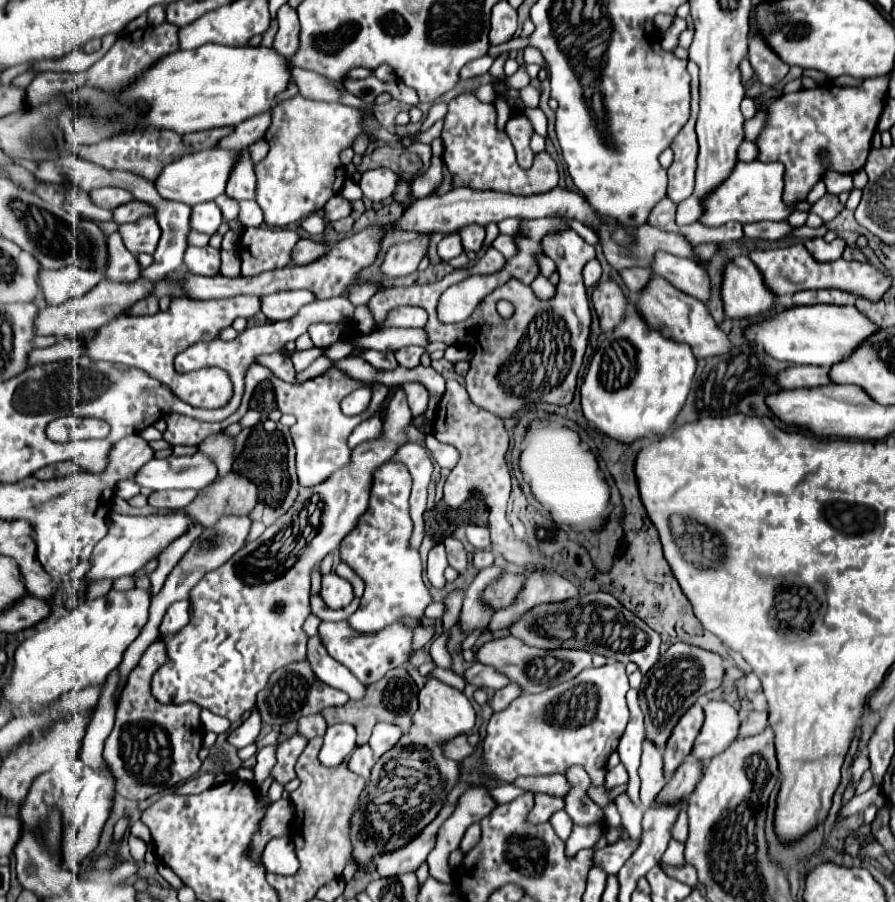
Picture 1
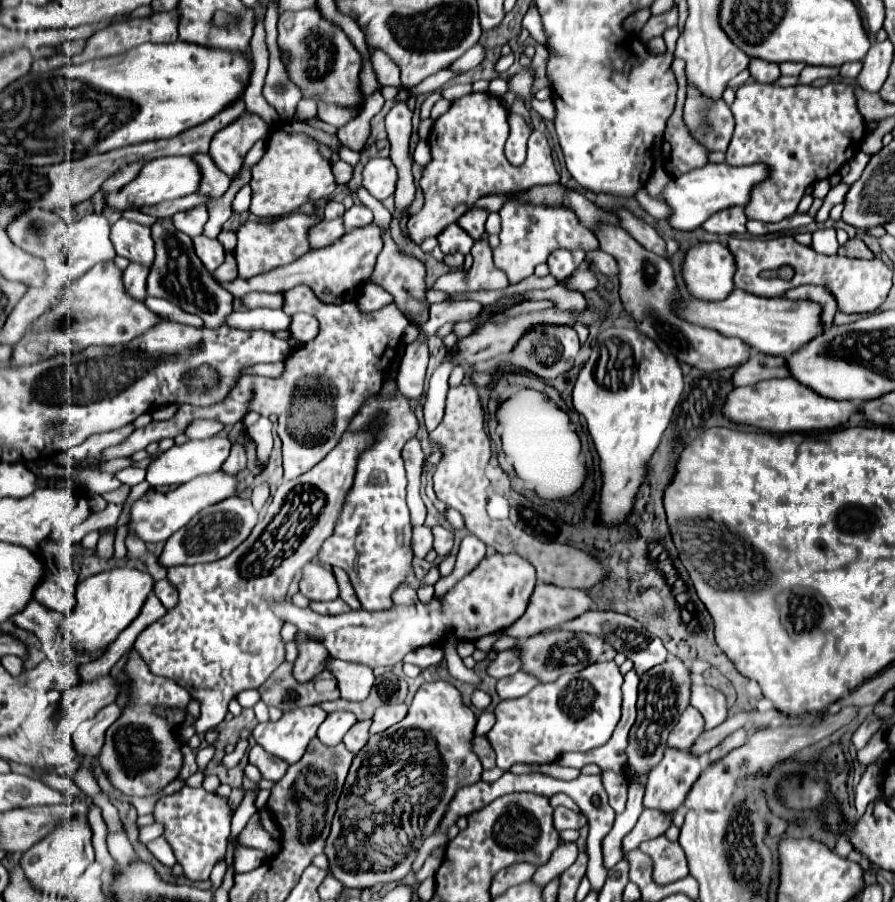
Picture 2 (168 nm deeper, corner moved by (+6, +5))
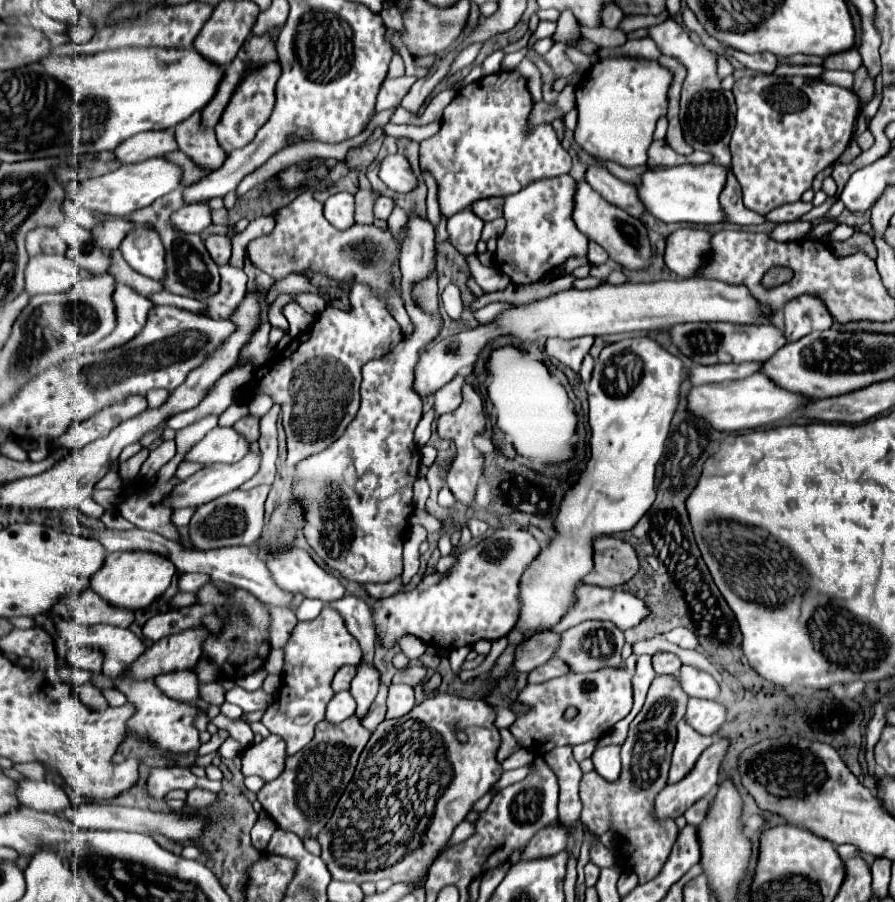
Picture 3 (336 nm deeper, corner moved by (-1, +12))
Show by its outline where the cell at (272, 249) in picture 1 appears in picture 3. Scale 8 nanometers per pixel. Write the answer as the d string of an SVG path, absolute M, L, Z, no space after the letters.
M308 190L298 194L296 200L292 200L286 208L274 212L272 216L276 220L272 234L254 238L248 244L248 260L254 268L270 274L274 280L280 280L292 272L314 270L336 280L368 284L372 286L372 290L380 294L390 294L388 310L400 324L404 336L414 332L414 324L406 314L404 302L400 300L396 288L392 286L390 268L398 256L400 244L392 240L390 230L358 224L354 224L348 230L338 230L332 224L328 224L328 220L322 214L322 204Z

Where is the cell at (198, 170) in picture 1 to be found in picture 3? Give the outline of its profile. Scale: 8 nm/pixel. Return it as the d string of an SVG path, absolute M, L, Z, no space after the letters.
M152 158L140 164L120 166L116 172L70 184L72 198L82 204L84 208L104 214L104 216L128 216L132 210L150 206L156 198L166 196L172 190L178 190L184 180L184 168L178 164L172 164L172 160L166 158Z

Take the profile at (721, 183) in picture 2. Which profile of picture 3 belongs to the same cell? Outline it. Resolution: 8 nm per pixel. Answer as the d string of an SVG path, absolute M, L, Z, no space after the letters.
M682 164L672 168L654 168L642 176L638 196L646 210L662 222L690 222L690 224L724 223L718 196L724 190L730 168L722 164Z

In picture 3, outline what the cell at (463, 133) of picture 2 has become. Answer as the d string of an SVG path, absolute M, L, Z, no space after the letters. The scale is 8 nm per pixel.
M498 72L480 78L482 84L472 82L458 90L456 98L444 108L440 132L420 142L419 164L422 172L430 172L438 184L438 204L442 216L450 218L472 202L490 196L508 196L526 188L540 178L554 178L570 172L570 154L560 146L558 136L550 124L542 124L526 132L526 120L532 110L532 96L526 88L526 78L518 72Z

